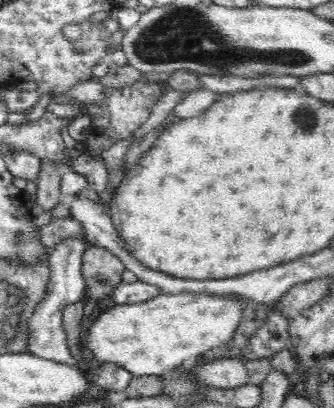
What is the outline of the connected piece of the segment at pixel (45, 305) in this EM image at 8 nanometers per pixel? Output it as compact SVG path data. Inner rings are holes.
M69 236L48 252L49 279L46 292L37 305L31 321L29 321L29 345L27 352L39 355L39 357L51 358L53 361L69 362L70 353L65 341L65 334L61 325L62 311L68 305L77 301L86 300L86 283L81 271L82 255L89 245L86 238Z

